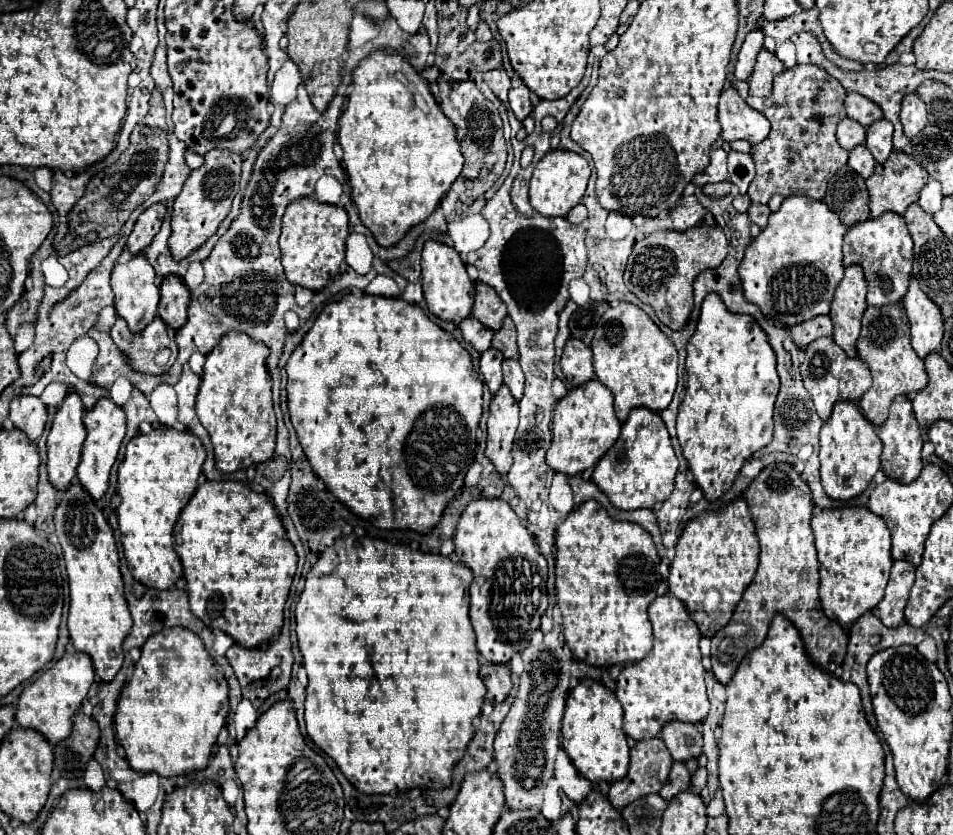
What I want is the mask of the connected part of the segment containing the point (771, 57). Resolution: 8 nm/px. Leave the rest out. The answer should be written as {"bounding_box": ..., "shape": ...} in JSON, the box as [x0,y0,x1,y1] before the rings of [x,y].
{"bounding_box":[749,50,785,96],"shape":[[[761,50],[757,56],[755,72],[749,78],[749,94],[751,96],[769,96],[773,90],[775,76],[781,74],[783,70],[785,70],[785,66],[775,54]]]}

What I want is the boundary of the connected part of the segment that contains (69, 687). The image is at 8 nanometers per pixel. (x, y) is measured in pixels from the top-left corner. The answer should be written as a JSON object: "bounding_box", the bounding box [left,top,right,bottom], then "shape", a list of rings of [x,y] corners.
{"bounding_box":[17,652,95,744],"shape":[[[67,652],[61,660],[55,662],[55,666],[39,676],[31,686],[27,686],[17,702],[17,726],[31,728],[39,732],[43,738],[49,740],[49,744],[57,744],[65,740],[73,730],[73,716],[79,712],[89,686],[95,680],[95,670],[87,654],[81,652]]]}

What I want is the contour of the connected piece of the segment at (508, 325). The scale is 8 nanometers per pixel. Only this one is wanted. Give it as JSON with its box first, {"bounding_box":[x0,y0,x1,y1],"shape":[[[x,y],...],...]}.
{"bounding_box":[493,316,517,358],"shape":[[[509,316],[505,318],[503,328],[495,332],[493,348],[497,348],[503,354],[503,358],[517,358],[517,334],[515,334],[515,324]]]}

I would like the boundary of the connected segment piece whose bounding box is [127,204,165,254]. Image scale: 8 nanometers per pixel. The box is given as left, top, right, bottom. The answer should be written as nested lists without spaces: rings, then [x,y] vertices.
[[[155,204],[139,216],[139,220],[127,240],[127,250],[131,254],[139,254],[145,250],[145,246],[149,246],[149,242],[161,228],[163,216],[165,216],[165,204]]]

